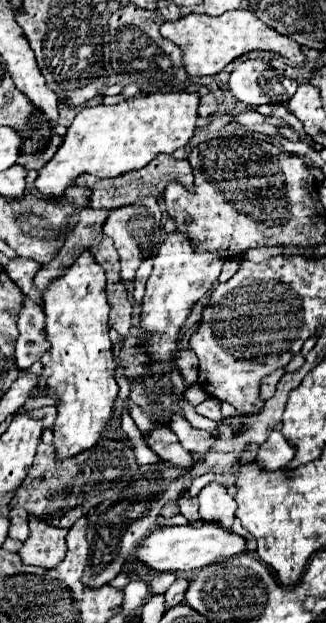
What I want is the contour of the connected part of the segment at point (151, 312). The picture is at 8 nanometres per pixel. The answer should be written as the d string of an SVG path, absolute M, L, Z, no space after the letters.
M173 231L167 235L163 245L159 247L159 253L153 257L153 273L147 281L147 291L143 297L143 313L141 313L141 327L143 327L143 339L149 345L149 355L153 355L155 361L169 361L171 357L177 359L177 369L181 371L183 379L187 383L197 383L197 369L199 361L193 351L185 351L183 347L175 345L181 325L191 313L191 307L197 299L201 299L211 287L213 281L219 277L223 267L223 259L209 251L199 253L195 249L193 239L189 239L183 231Z

